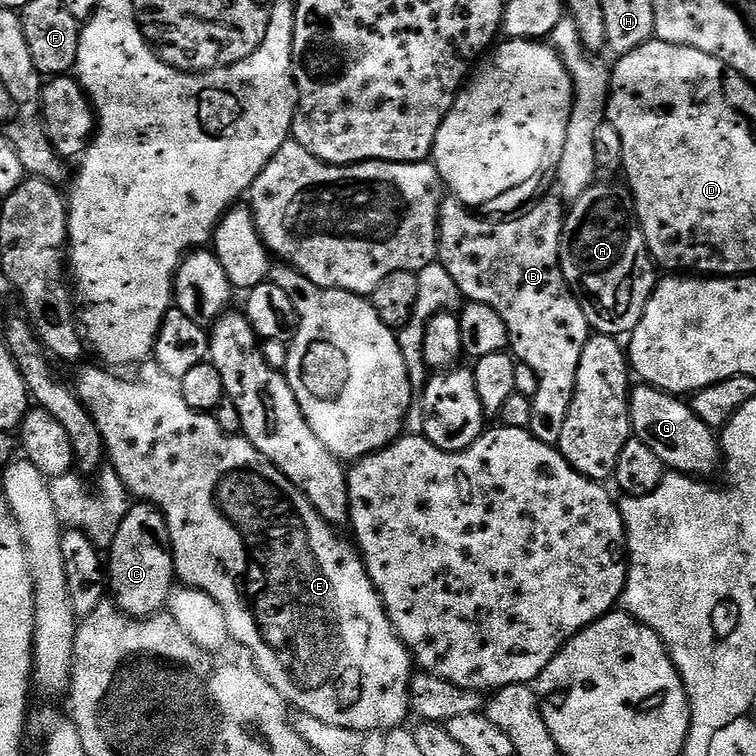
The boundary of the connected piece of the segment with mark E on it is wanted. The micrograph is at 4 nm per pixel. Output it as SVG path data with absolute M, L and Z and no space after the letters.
M100 368L77 370L76 384L74 383L76 397L86 406L90 418L94 418L102 434L107 459L110 464L112 460L112 468L116 471L115 479L123 484L131 495L133 492L137 501L153 504L163 512L170 530L172 557L176 560L177 577L187 587L197 588L210 594L210 598L214 598L214 602L222 606L222 614L226 614L226 626L230 626L232 640L241 644L246 650L250 650L266 682L270 682L270 686L274 686L274 690L278 690L278 694L282 694L282 698L288 701L297 713L318 718L326 722L326 726L342 726L346 730L354 730L361 734L367 732L387 734L393 728L401 727L407 721L404 719L410 716L412 706L410 682L414 675L414 661L412 653L400 641L400 636L394 630L382 598L368 576L364 557L360 555L355 543L348 541L347 544L336 533L339 531L320 517L318 510L310 506L308 499L243 434L222 430L222 426L218 426L215 415L186 406L186 398L182 398L182 394L175 387L163 388L160 384L139 384L136 380L119 380L118 377L103 372L108 370Z

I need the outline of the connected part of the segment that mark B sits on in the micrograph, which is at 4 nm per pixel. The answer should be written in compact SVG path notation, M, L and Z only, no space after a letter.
M553 194L513 220L483 220L480 216L483 215L468 209L455 198L445 199L441 203L438 262L449 272L465 301L494 306L494 310L502 314L511 355L519 363L530 366L538 378L538 394L532 396L532 417L528 431L538 438L538 442L559 445L578 378L578 362L582 362L582 350L590 335L588 319L580 300L570 290L562 274L560 243L566 219L565 201Z

